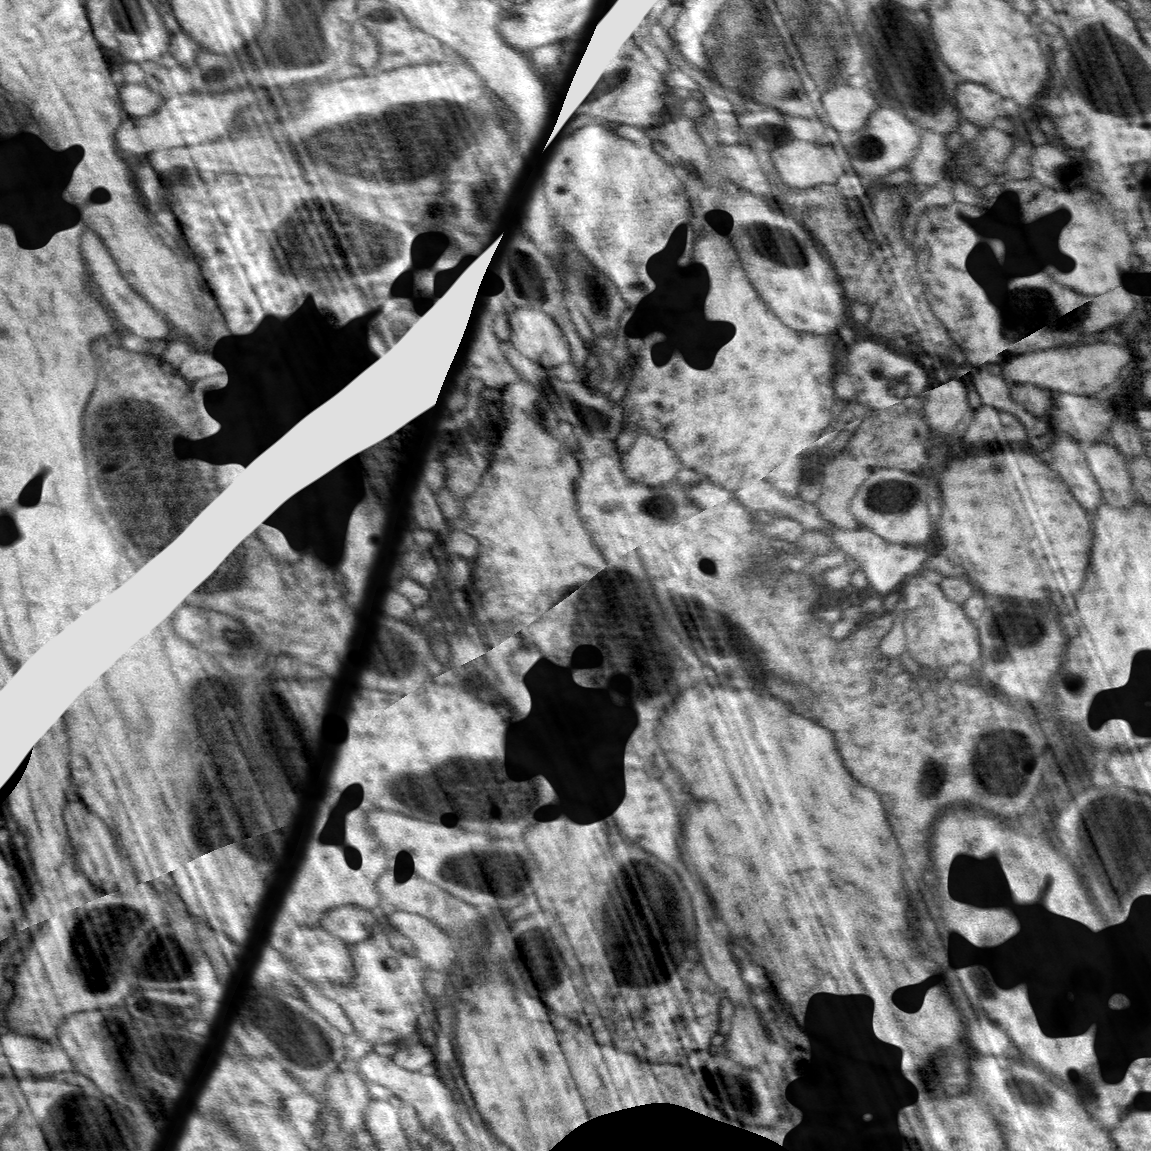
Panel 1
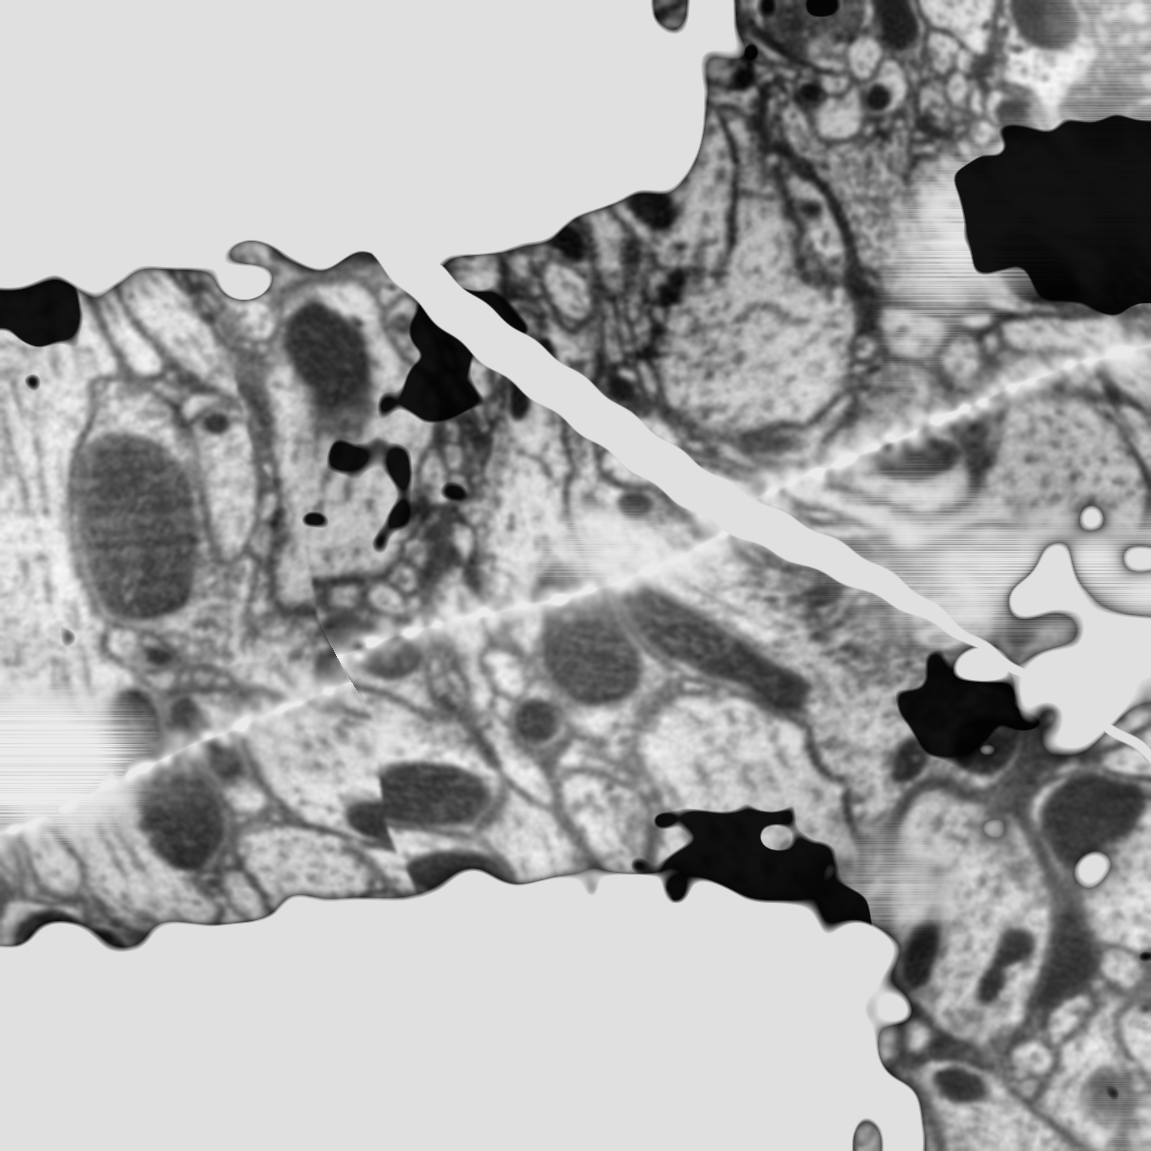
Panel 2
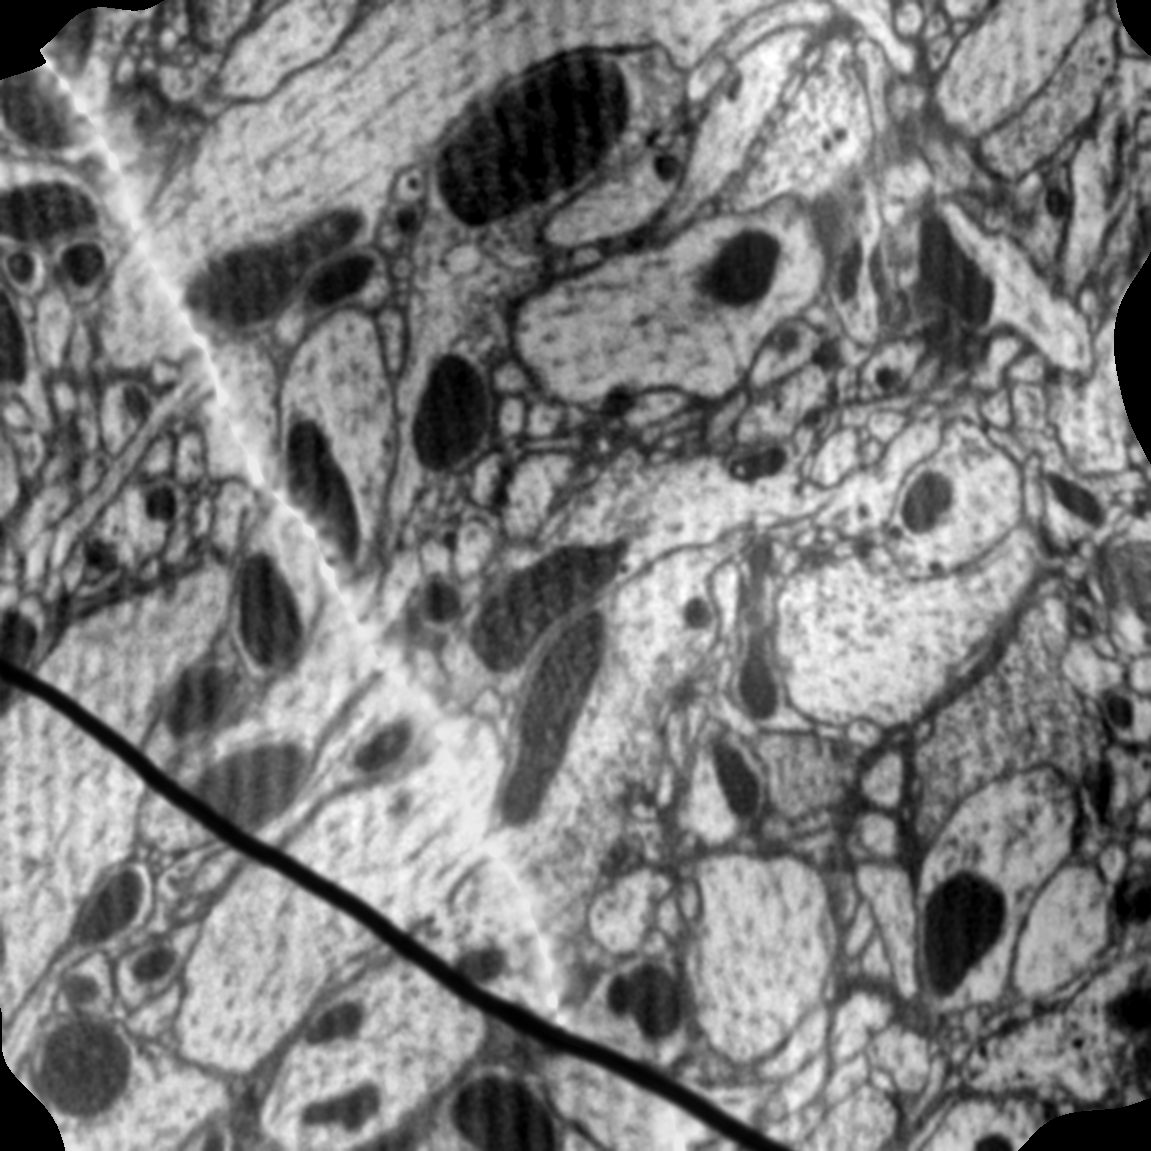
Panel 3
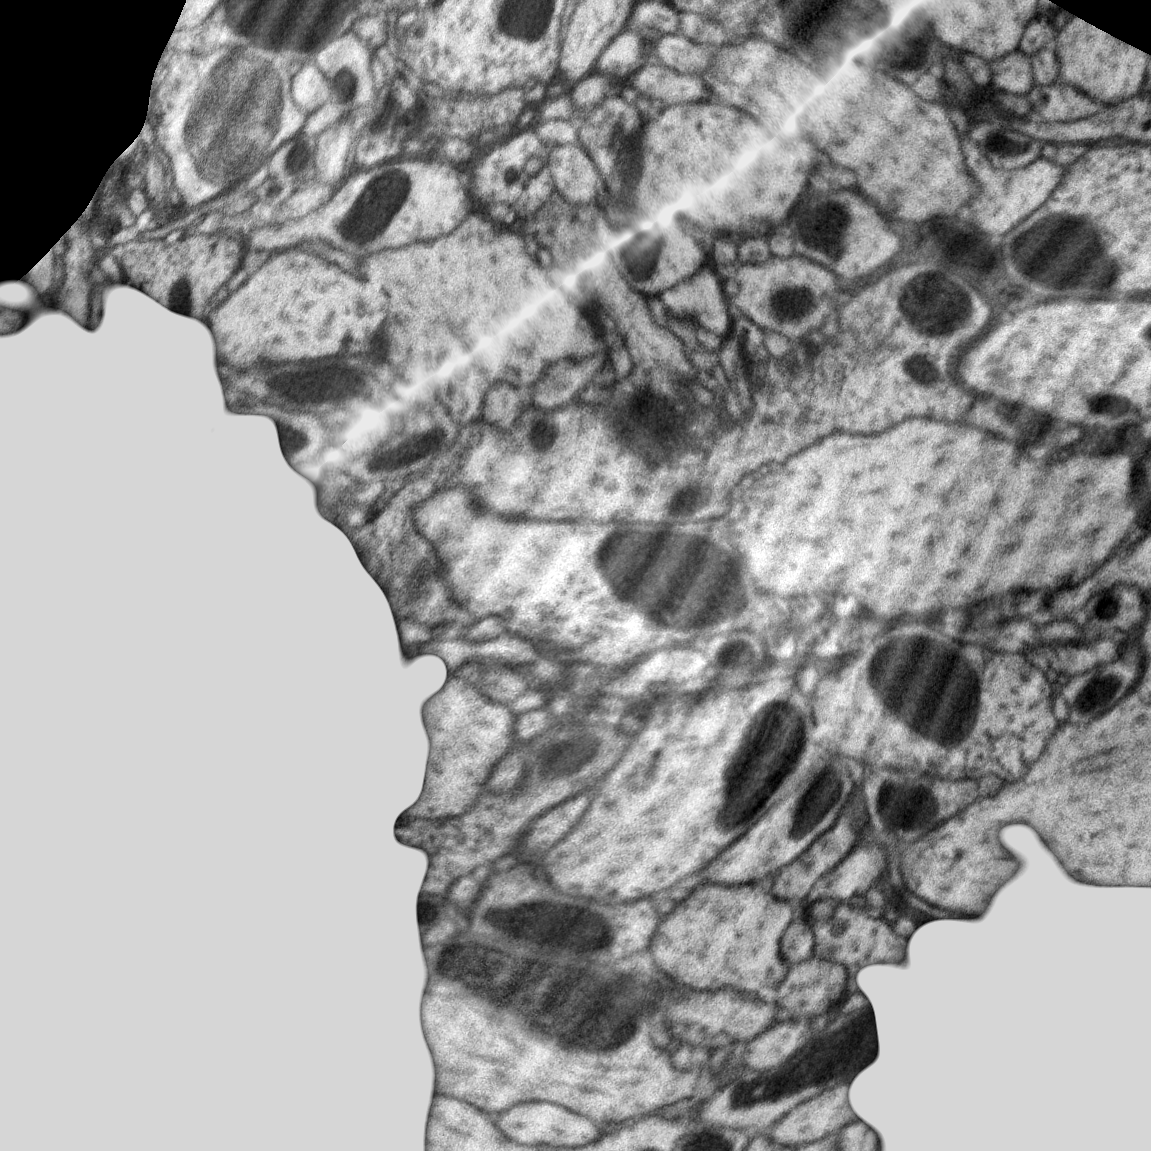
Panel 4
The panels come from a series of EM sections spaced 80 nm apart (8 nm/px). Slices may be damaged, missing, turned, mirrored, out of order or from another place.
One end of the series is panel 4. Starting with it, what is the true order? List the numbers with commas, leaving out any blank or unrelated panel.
4, 1, 2, 3

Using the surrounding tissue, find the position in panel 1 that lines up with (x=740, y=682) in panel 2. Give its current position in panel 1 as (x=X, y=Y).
(x=767, y=684)

